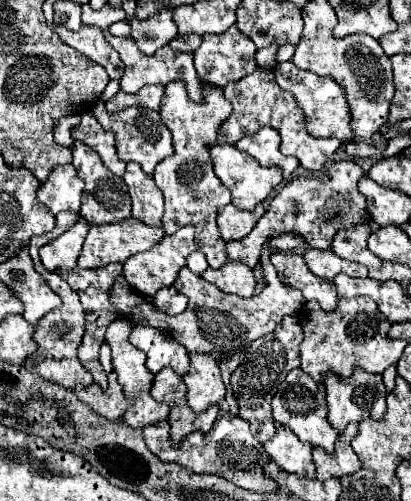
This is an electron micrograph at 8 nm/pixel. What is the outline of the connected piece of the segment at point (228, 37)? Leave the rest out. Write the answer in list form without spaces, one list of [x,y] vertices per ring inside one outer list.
[[[231,26],[223,34],[205,34],[201,46],[195,50],[193,56],[195,56],[195,68],[197,68],[199,78],[207,84],[215,84],[215,86],[223,88],[225,84],[241,80],[249,72],[257,70],[255,54],[257,54],[257,46],[243,32],[239,32],[235,26]]]

